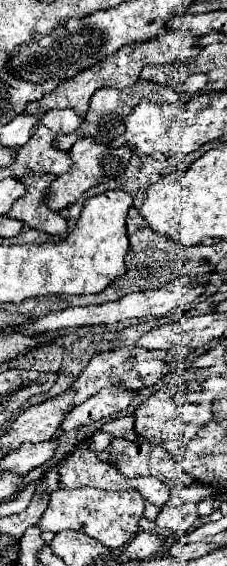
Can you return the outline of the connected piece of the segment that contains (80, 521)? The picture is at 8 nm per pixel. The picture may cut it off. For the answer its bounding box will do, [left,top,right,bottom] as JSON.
[38,488,144,548]

